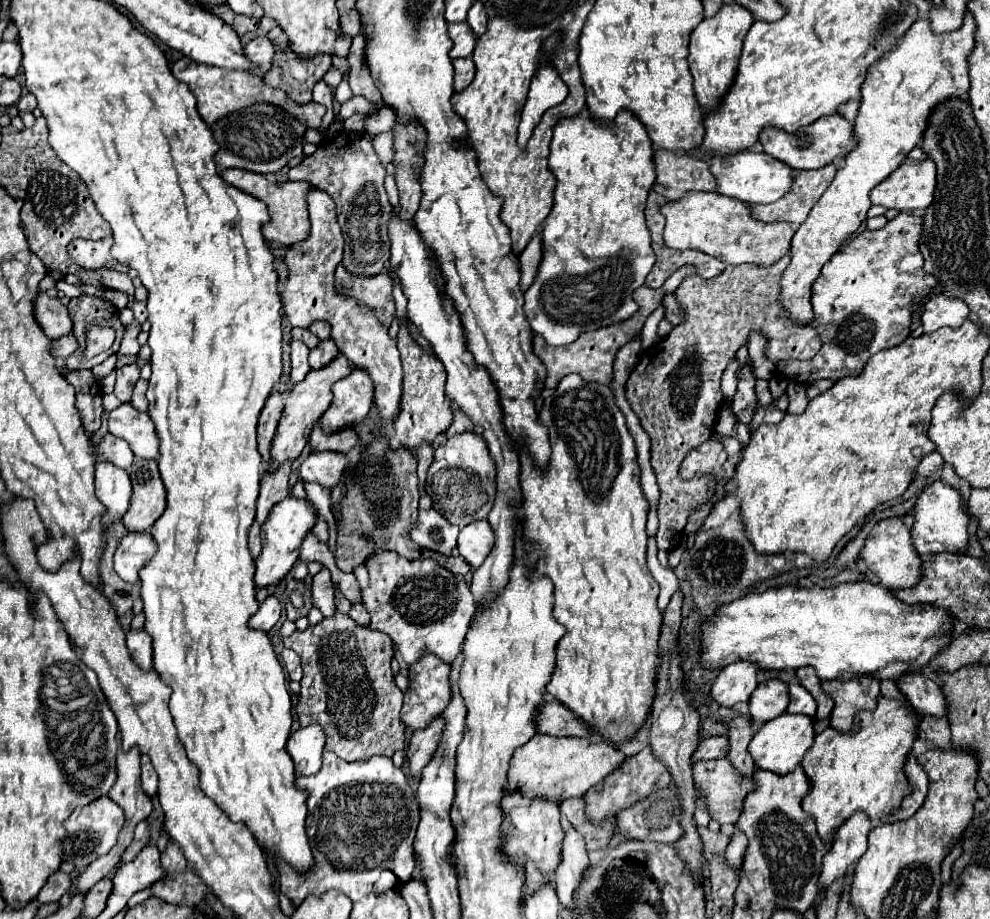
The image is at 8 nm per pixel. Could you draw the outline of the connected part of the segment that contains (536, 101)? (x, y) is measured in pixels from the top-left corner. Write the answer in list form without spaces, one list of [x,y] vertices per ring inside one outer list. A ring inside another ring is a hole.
[[[542,64],[538,74],[532,78],[532,86],[522,110],[522,120],[518,126],[518,146],[526,146],[542,114],[550,106],[560,104],[566,96],[568,96],[568,88],[558,76],[558,72],[550,64]]]

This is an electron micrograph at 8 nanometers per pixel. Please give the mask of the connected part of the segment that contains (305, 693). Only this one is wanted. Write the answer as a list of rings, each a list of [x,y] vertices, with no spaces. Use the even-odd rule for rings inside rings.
[[[336,610],[332,618],[324,618],[320,624],[308,626],[304,632],[296,630],[292,636],[284,638],[284,646],[292,648],[300,656],[304,668],[296,706],[298,722],[300,726],[318,722],[326,732],[326,750],[338,754],[342,760],[362,760],[374,754],[392,758],[394,752],[406,748],[406,726],[400,718],[404,694],[394,684],[394,674],[390,668],[390,660],[394,656],[390,636],[372,630],[370,626],[358,626],[348,614]]]

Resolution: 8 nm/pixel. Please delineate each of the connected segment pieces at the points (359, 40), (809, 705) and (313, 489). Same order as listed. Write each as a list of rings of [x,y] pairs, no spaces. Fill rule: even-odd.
[[[358,34],[352,42],[352,48],[350,48],[350,54],[348,54],[348,64],[350,64],[348,82],[350,82],[352,94],[364,96],[372,104],[368,114],[376,114],[384,104],[382,104],[382,98],[378,94],[374,80],[370,78],[368,66],[364,64],[364,36],[362,34]]]
[[[790,682],[790,706],[788,706],[788,712],[790,714],[806,714],[810,718],[816,716],[816,700],[798,682]]]
[[[306,484],[304,486],[306,492],[308,492],[308,502],[316,508],[316,512],[328,522],[329,526],[329,539],[328,548],[334,553],[337,539],[337,527],[334,516],[332,516],[332,510],[330,510],[330,490],[326,490],[324,486],[318,486],[318,484]]]

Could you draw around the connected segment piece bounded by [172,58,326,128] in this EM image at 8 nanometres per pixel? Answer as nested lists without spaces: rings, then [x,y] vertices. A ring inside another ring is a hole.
[[[182,58],[172,66],[172,74],[176,80],[184,82],[190,86],[192,94],[198,100],[198,112],[202,116],[202,120],[212,126],[218,118],[224,118],[230,112],[242,110],[246,106],[254,106],[254,104],[272,104],[284,112],[288,112],[290,116],[294,116],[298,122],[306,124],[308,128],[318,128],[322,122],[322,116],[326,114],[326,106],[316,104],[316,102],[308,102],[308,104],[296,104],[294,100],[288,98],[286,92],[278,90],[278,88],[270,88],[268,84],[262,84],[262,78],[250,72],[238,72],[238,70],[220,70],[214,66],[206,66],[206,64],[196,64],[190,58]]]

